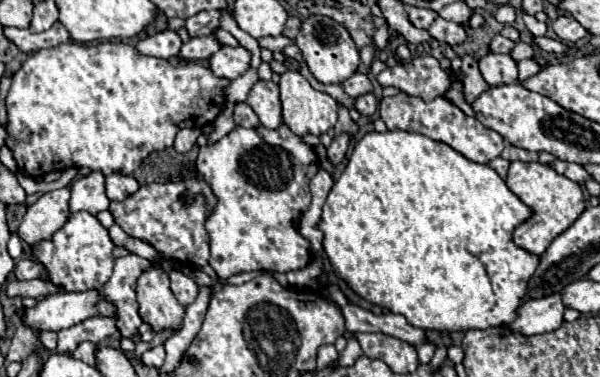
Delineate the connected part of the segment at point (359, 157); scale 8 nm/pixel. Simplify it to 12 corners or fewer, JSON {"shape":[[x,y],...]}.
{"shape":[[366,133],[318,229],[420,329],[516,319],[540,257],[488,165]]}

